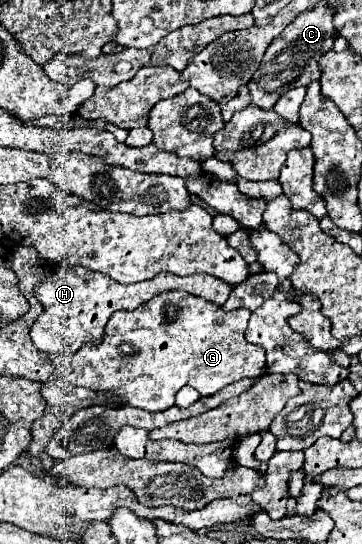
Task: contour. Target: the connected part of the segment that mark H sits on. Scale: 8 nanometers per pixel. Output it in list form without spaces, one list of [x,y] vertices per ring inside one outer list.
[[[66,266],[66,268],[60,268],[60,272],[52,272],[46,282],[36,286],[36,298],[42,302],[44,314],[38,316],[38,320],[34,322],[30,330],[32,342],[38,350],[48,352],[48,354],[74,354],[86,342],[98,342],[104,338],[104,326],[114,312],[140,308],[150,298],[162,292],[170,292],[170,290],[186,290],[218,306],[222,306],[232,292],[230,284],[226,284],[224,280],[206,276],[206,274],[170,276],[168,272],[162,272],[154,280],[122,286],[100,272],[88,270],[82,266],[74,266],[74,268]]]

